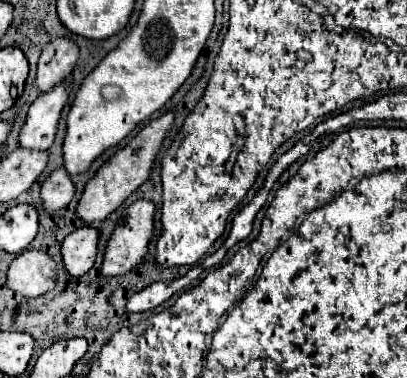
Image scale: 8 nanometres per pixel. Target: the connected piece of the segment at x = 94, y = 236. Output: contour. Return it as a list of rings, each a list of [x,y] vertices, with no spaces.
[[[80,226],[72,234],[68,234],[62,242],[62,258],[64,266],[72,276],[86,274],[96,260],[100,230],[94,226]]]

